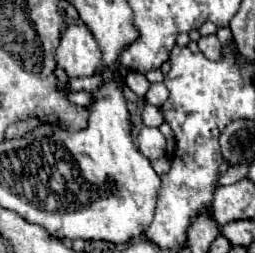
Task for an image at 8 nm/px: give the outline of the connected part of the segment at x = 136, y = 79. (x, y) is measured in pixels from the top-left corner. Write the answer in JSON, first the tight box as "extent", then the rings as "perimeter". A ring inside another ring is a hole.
{"extent":[125,70,149,96],"perimeter":[[[133,70],[127,72],[125,82],[127,82],[127,86],[129,86],[137,96],[145,96],[145,92],[147,92],[147,88],[149,88],[147,78],[145,78],[143,74],[139,74],[139,72],[133,72]]]}

